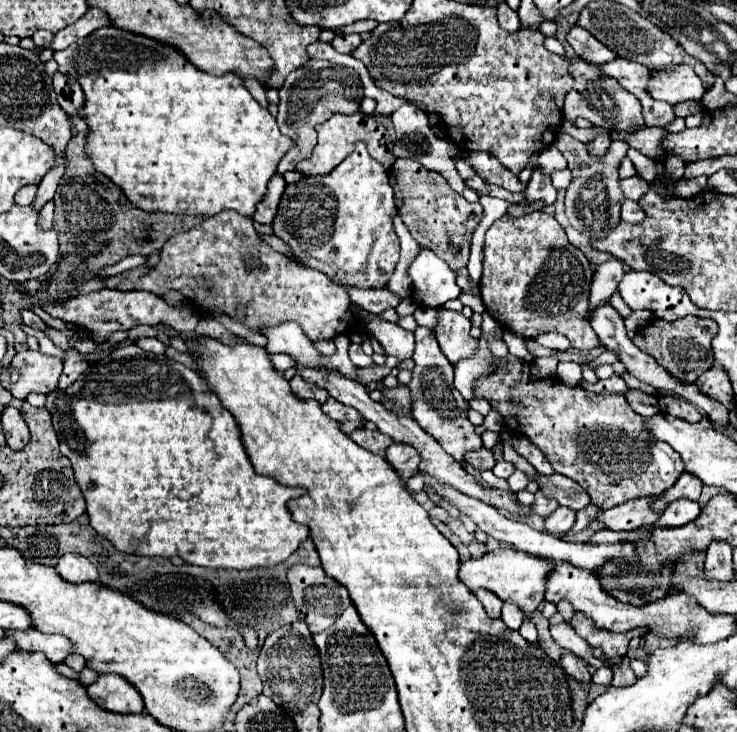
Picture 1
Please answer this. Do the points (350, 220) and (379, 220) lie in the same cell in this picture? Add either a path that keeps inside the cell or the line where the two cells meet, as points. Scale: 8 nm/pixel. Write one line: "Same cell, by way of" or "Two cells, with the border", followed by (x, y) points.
Same cell, by way of (365, 221)

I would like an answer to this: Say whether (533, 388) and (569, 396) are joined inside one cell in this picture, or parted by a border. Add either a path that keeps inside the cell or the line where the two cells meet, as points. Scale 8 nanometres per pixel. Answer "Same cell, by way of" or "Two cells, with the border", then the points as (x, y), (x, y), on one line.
Same cell, by way of (551, 391)

